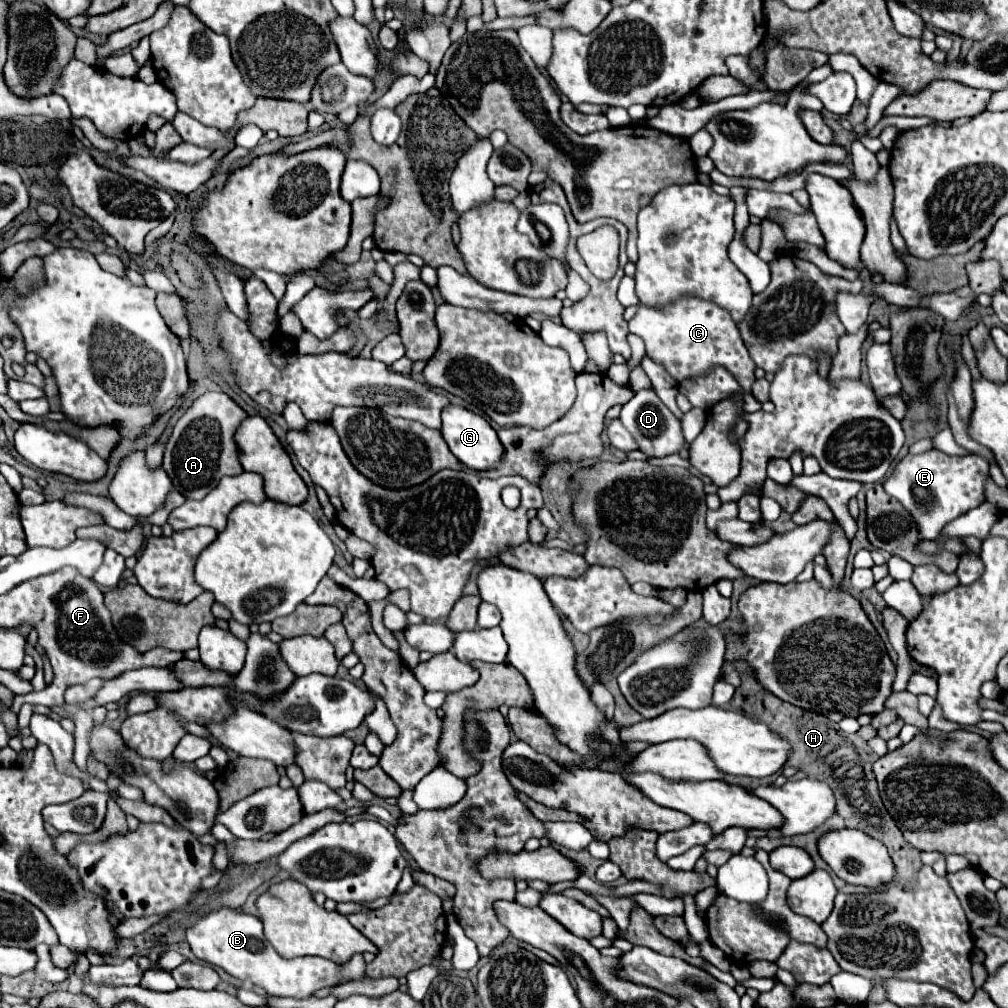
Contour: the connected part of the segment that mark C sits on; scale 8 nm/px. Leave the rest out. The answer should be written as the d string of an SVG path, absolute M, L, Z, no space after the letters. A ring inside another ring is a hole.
M685 296L685 300L671 300L665 308L639 304L637 314L629 320L629 332L643 338L647 354L663 364L677 382L705 374L711 366L725 366L745 390L751 390L755 382L755 362L739 336L737 324L733 324L729 312L717 308L713 302Z

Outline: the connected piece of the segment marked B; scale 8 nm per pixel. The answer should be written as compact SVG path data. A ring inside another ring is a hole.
M219 908L201 916L193 926L185 930L185 936L193 954L199 960L223 968L233 978L249 980L265 988L269 996L309 998L315 990L335 986L343 978L349 978L349 980L365 978L363 956L353 956L343 966L337 966L335 962L317 958L317 956L303 956L303 958L291 958L291 960L281 958L273 950L269 940L263 936L261 920L233 908Z

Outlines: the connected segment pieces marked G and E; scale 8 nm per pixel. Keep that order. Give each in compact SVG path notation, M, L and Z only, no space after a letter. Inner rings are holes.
M449 404L441 412L441 420L443 420L443 426L441 426L443 440L447 442L453 456L459 458L465 466L469 466L471 470L489 470L501 460L503 446L501 446L501 442L497 438L497 432L489 426L489 422L483 416L471 412L467 408L463 408L463 406Z
M931 450L917 456L907 454L883 482L883 488L913 514L919 524L919 534L925 540L935 540L947 522L985 502L983 482L987 474L989 464L981 456L947 456Z

